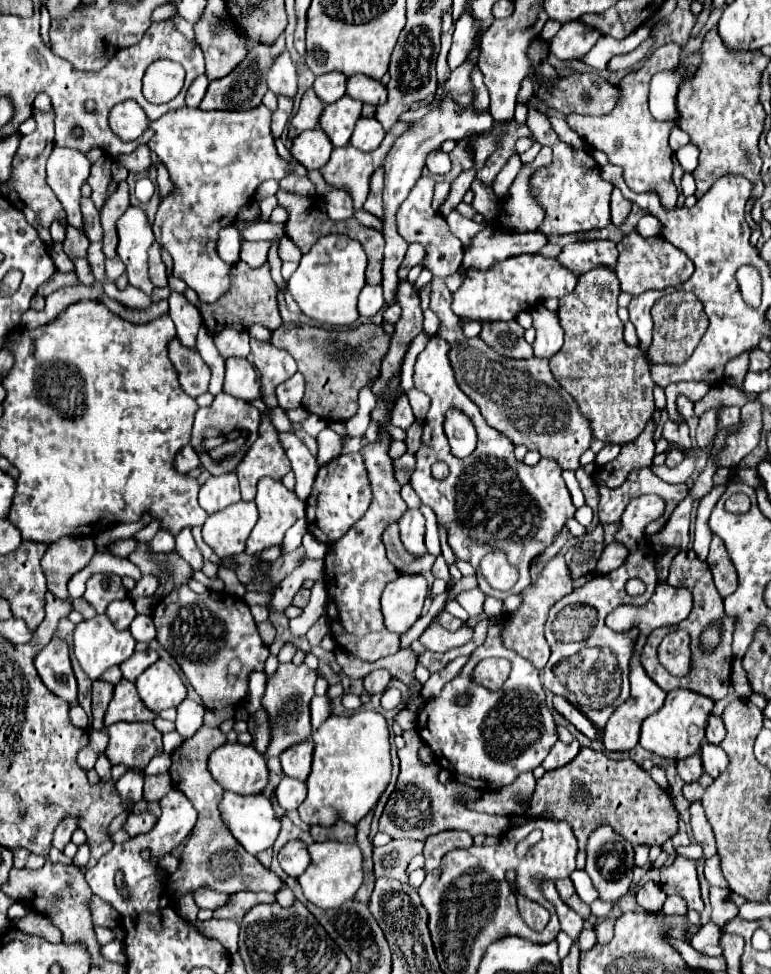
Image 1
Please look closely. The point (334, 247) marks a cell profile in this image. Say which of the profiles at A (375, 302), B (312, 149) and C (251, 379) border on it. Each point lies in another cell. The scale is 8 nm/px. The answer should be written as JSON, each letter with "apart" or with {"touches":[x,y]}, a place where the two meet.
{"A":{"touches":[357,301]},"B":"apart","C":"apart"}

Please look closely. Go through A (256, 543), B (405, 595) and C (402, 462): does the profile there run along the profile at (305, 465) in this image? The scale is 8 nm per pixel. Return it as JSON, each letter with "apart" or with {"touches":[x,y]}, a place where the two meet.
{"A":{"touches":[299,497]},"B":"apart","C":"apart"}

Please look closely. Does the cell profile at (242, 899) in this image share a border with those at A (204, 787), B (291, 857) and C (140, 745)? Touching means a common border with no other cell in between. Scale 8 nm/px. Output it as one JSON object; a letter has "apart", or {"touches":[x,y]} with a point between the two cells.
{"A":{"touches":[253,891]},"B":"apart","C":"apart"}

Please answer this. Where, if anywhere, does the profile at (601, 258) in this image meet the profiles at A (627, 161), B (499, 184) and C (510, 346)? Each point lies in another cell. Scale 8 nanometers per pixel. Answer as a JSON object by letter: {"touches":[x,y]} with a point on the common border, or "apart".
{"A":"apart","B":"apart","C":"apart"}

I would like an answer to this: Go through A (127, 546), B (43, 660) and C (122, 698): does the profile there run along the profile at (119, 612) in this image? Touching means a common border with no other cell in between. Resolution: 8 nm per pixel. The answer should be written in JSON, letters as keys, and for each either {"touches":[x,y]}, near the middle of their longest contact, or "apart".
{"A":"apart","B":"apart","C":"apart"}

